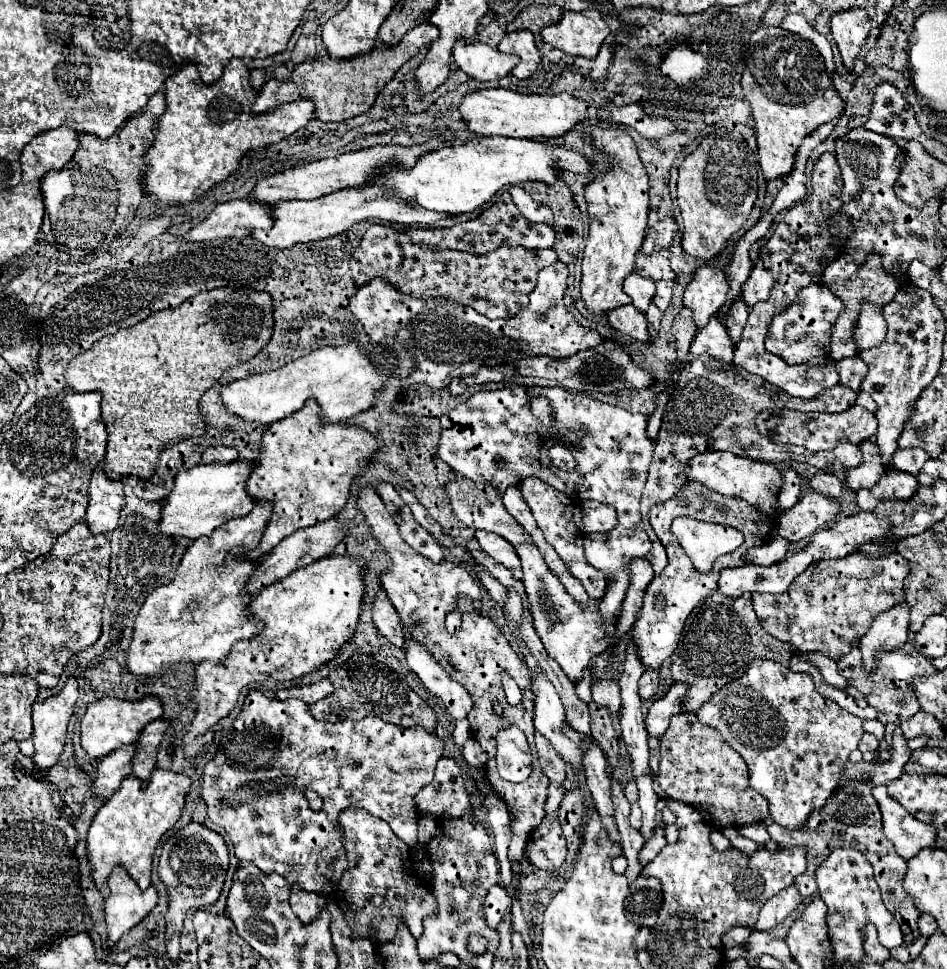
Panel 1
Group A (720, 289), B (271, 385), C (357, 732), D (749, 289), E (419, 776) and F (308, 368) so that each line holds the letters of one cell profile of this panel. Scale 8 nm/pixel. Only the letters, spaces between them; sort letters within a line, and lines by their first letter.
A
B F
C E
D

